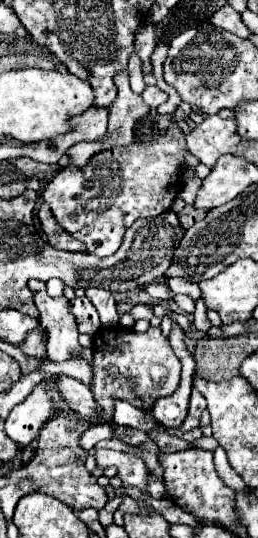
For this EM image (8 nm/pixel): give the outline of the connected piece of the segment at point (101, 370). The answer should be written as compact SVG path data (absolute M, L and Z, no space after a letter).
M101 328L93 336L95 358L93 366L93 384L91 392L97 396L97 404L101 408L101 422L109 422L113 416L113 400L121 398L131 402L137 408L151 410L155 400L161 396L171 396L179 386L181 360L175 356L169 346L169 338L163 336L161 328L149 328L143 334L137 334L129 328Z

